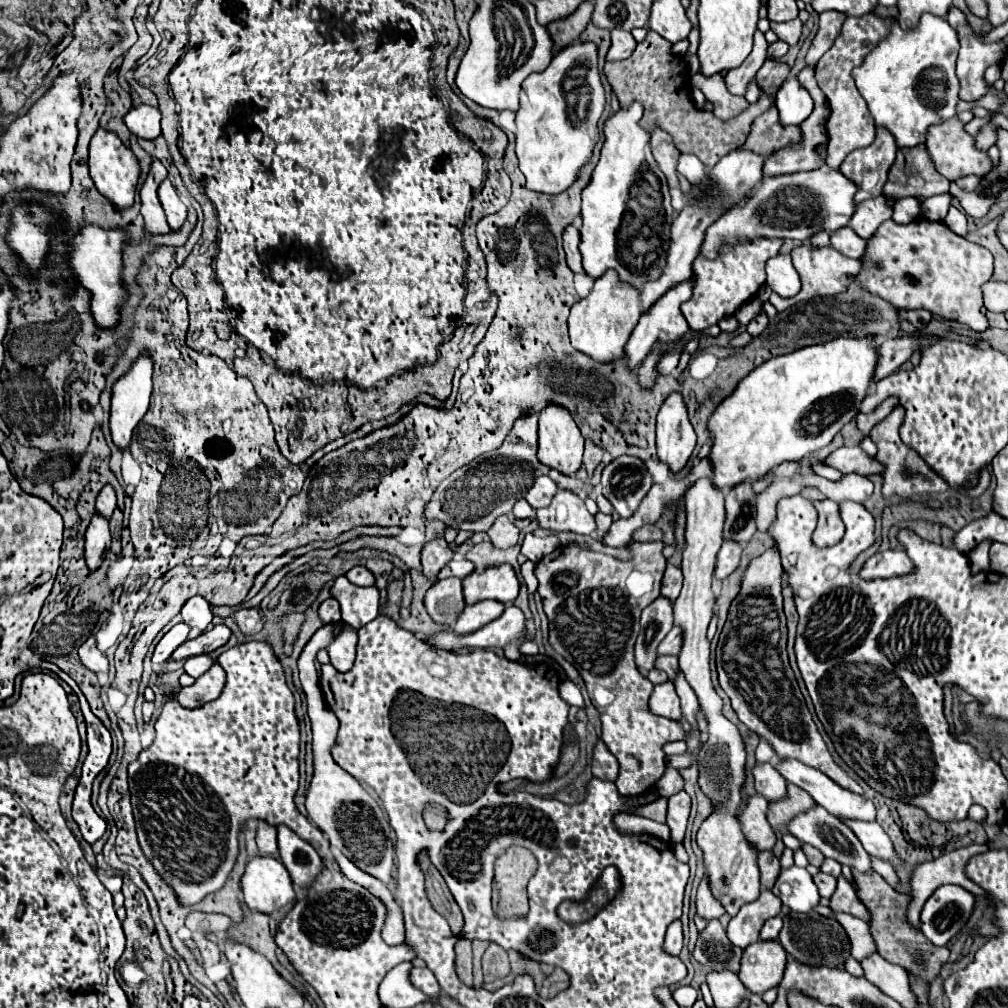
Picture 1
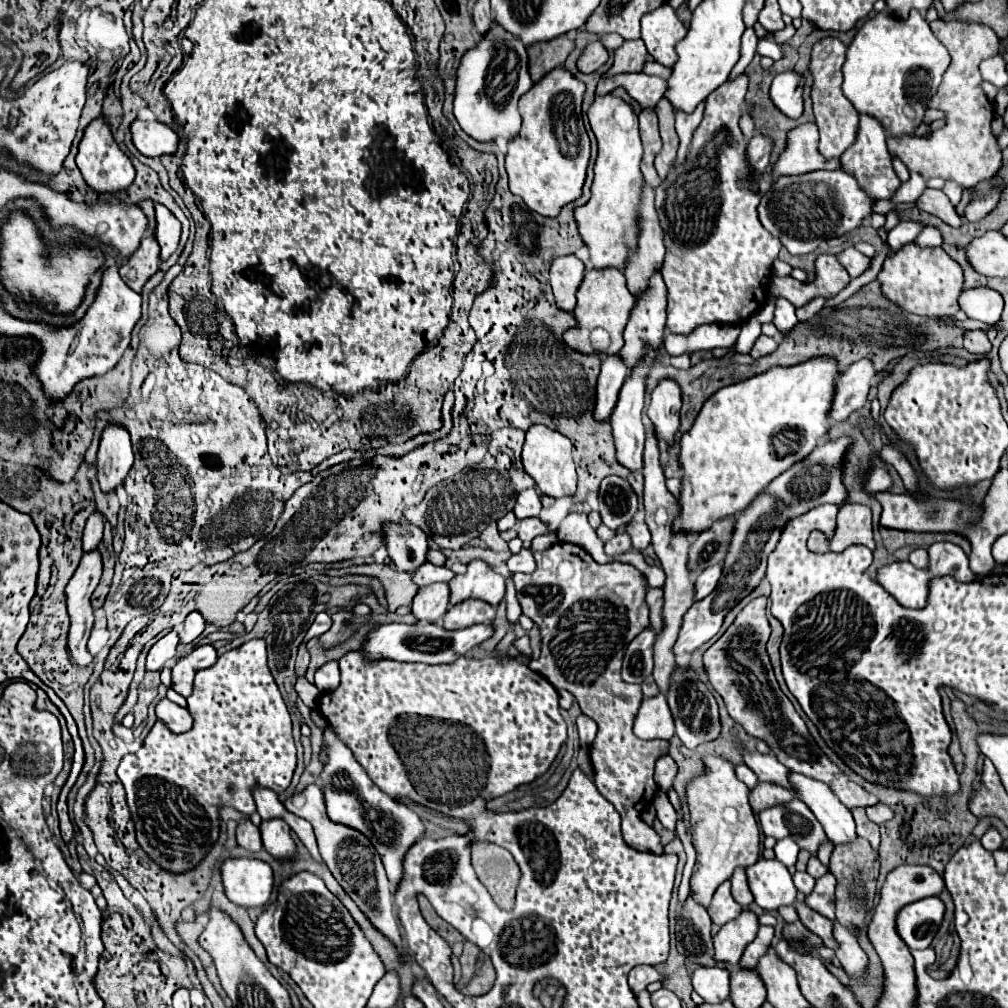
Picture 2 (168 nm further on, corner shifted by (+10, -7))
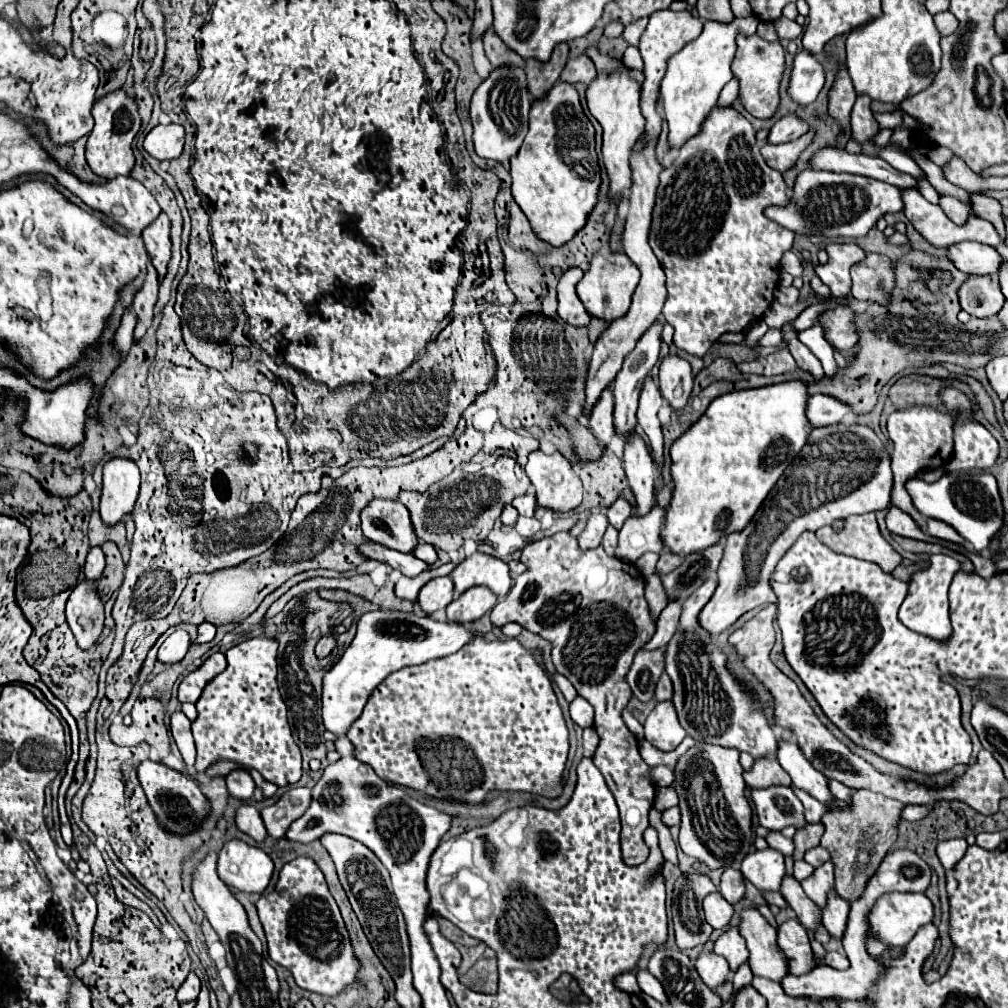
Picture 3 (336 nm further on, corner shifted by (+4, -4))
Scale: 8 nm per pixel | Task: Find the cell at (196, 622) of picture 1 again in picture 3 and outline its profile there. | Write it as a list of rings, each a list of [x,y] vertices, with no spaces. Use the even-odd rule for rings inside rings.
[[[200,623],[198,625],[198,643],[210,643],[216,635],[216,627],[212,623]]]

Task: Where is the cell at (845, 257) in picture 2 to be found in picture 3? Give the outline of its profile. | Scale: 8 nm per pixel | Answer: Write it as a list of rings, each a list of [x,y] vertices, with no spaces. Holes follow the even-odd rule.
[[[866,253],[866,259],[852,267],[852,295],[860,301],[886,303],[894,287],[892,261],[880,253]]]

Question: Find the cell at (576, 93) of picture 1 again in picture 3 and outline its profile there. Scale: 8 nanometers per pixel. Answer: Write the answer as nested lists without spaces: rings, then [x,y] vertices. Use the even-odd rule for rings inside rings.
[[[556,81],[556,85],[540,99],[532,101],[530,109],[530,131],[520,147],[520,151],[510,161],[512,175],[512,195],[524,215],[528,217],[534,233],[552,245],[564,245],[570,241],[580,225],[584,225],[586,215],[596,203],[596,193],[600,185],[600,167],[594,151],[594,127],[582,113],[580,97],[574,85],[566,81]]]

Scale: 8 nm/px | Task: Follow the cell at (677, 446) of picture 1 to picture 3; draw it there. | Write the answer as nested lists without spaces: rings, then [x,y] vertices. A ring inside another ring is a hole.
[[[668,355],[660,365],[660,393],[662,399],[674,409],[682,409],[688,403],[688,397],[692,393],[692,369],[690,363]]]

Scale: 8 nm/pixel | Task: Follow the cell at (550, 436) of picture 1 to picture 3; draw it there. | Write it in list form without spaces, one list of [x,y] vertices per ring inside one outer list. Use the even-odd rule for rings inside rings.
[[[532,451],[526,463],[526,475],[530,477],[532,485],[536,487],[536,501],[542,507],[554,509],[554,511],[570,511],[582,503],[582,481],[574,473],[572,463],[560,453],[546,455],[544,451]]]

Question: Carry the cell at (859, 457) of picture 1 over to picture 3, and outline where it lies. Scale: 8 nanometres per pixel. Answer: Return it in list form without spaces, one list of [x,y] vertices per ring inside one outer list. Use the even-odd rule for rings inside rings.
[[[956,471],[946,473],[936,483],[924,483],[916,477],[906,481],[906,491],[912,497],[914,507],[926,517],[940,519],[952,525],[964,539],[968,539],[976,551],[982,551],[996,531],[1002,527],[1002,503],[994,475],[978,471]]]

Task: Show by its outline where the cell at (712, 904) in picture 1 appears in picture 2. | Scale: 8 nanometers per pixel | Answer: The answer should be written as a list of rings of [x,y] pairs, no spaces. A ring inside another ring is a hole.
[[[702,756],[704,772],[686,784],[690,810],[690,834],[696,850],[696,866],[690,888],[694,900],[708,906],[714,890],[732,876],[734,868],[750,866],[760,858],[760,832],[748,804],[748,786],[734,774],[734,764],[718,756]]]

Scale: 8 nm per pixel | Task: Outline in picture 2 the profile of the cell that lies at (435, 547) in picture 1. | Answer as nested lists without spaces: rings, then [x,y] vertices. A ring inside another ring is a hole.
[[[390,522],[384,524],[384,536],[386,536],[386,550],[388,558],[394,562],[398,570],[414,572],[418,566],[426,562],[428,552],[428,536],[414,524],[406,522]]]

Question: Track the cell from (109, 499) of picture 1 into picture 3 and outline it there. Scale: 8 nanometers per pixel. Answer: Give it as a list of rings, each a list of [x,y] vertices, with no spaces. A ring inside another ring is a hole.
[[[92,547],[88,551],[88,557],[86,557],[86,565],[84,565],[84,573],[88,579],[98,579],[102,575],[102,569],[104,569],[106,561],[104,561],[104,553],[100,547]]]

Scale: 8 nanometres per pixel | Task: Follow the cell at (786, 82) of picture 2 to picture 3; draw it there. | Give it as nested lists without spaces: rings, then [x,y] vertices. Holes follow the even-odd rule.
[[[800,51],[794,59],[794,67],[792,67],[792,73],[790,73],[788,95],[798,105],[806,107],[812,101],[816,101],[822,87],[824,87],[824,69],[822,69],[822,65],[810,53]]]

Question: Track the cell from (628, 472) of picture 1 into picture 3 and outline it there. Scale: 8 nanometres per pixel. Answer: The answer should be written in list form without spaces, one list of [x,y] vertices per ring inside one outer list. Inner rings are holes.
[[[618,497],[618,499],[608,507],[608,511],[606,511],[610,525],[614,525],[616,529],[620,529],[620,527],[624,525],[624,521],[626,521],[632,513],[634,513],[634,509],[632,509],[632,505],[630,505],[624,497]]]

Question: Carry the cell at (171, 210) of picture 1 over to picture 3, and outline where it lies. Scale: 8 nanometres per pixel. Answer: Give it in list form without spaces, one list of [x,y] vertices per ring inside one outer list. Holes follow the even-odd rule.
[[[160,213],[160,217],[142,233],[142,239],[146,243],[148,255],[152,257],[152,265],[160,273],[160,279],[166,275],[166,265],[172,257],[172,241],[170,241],[170,217],[166,213]]]

